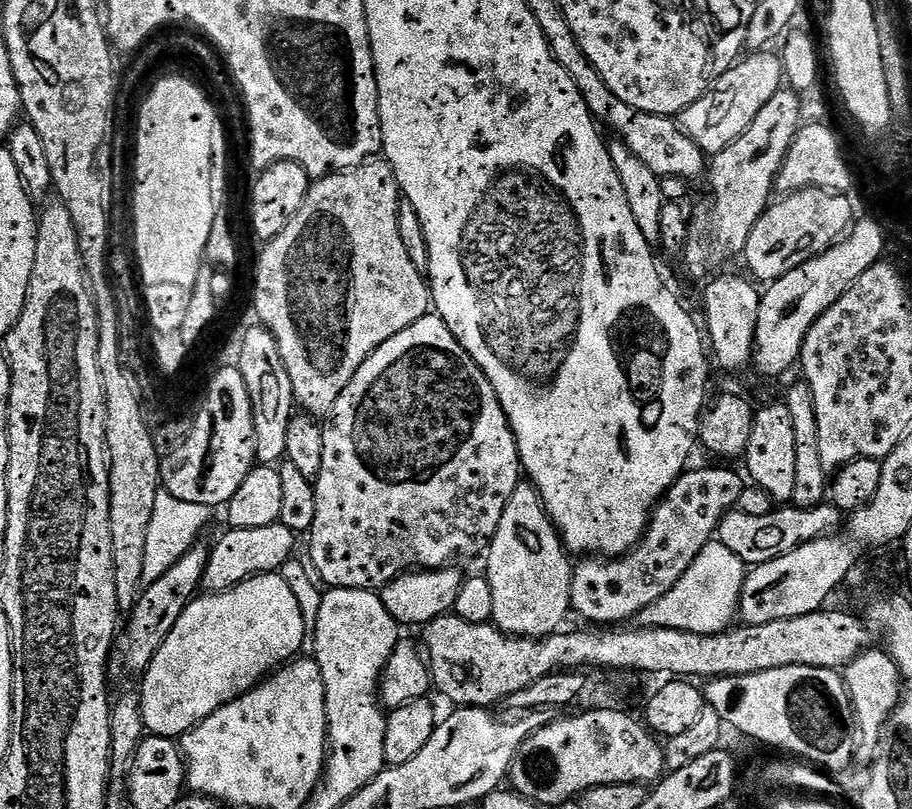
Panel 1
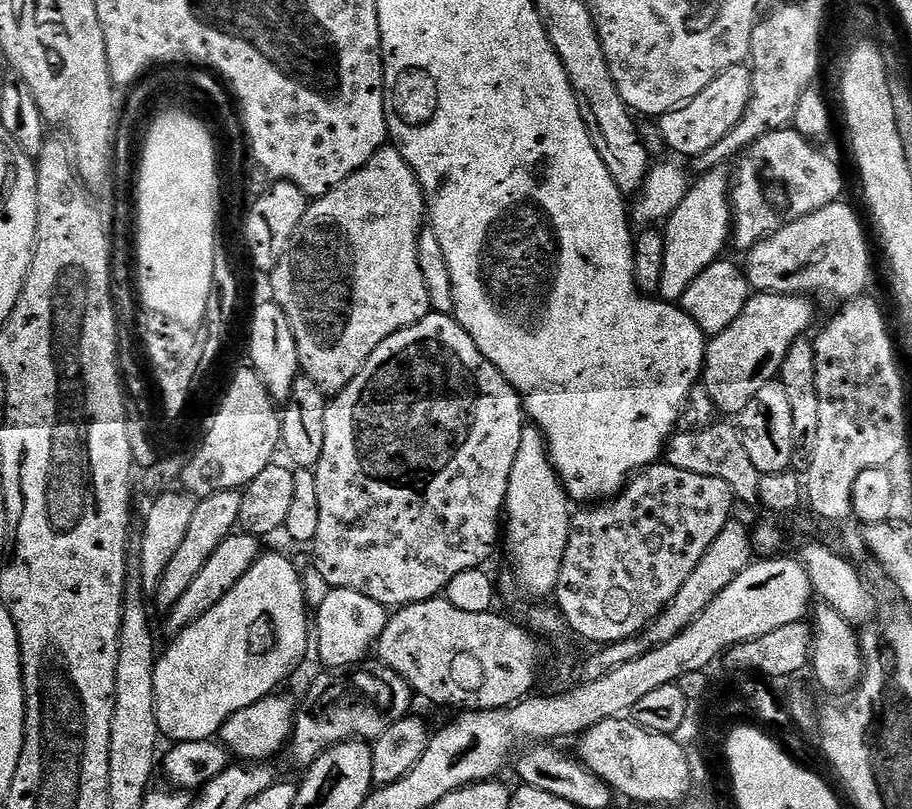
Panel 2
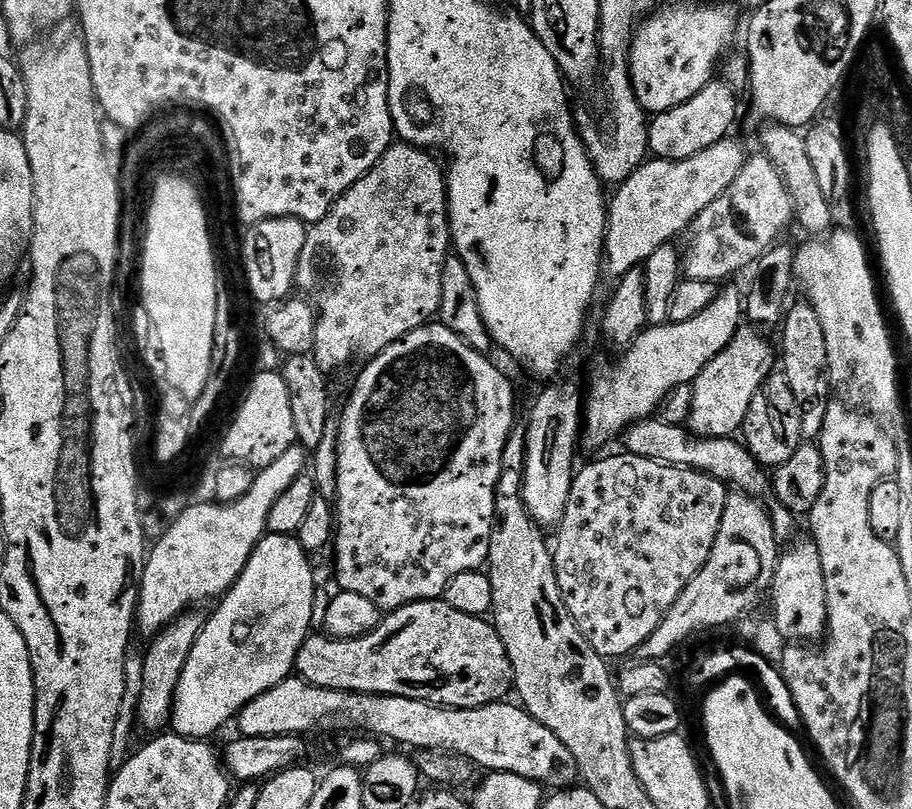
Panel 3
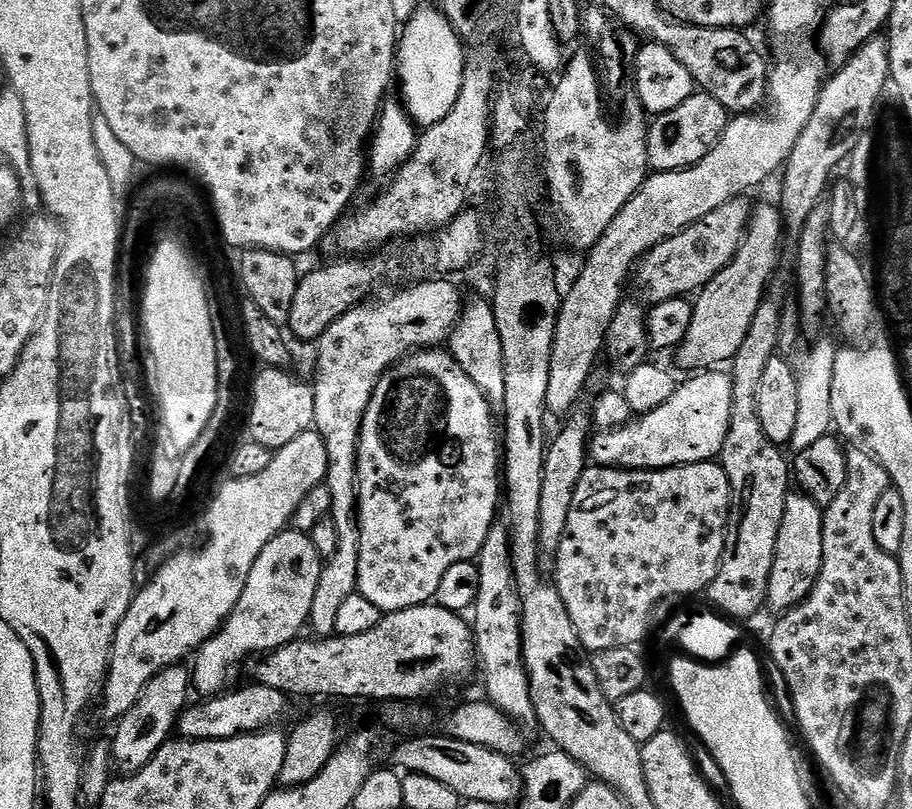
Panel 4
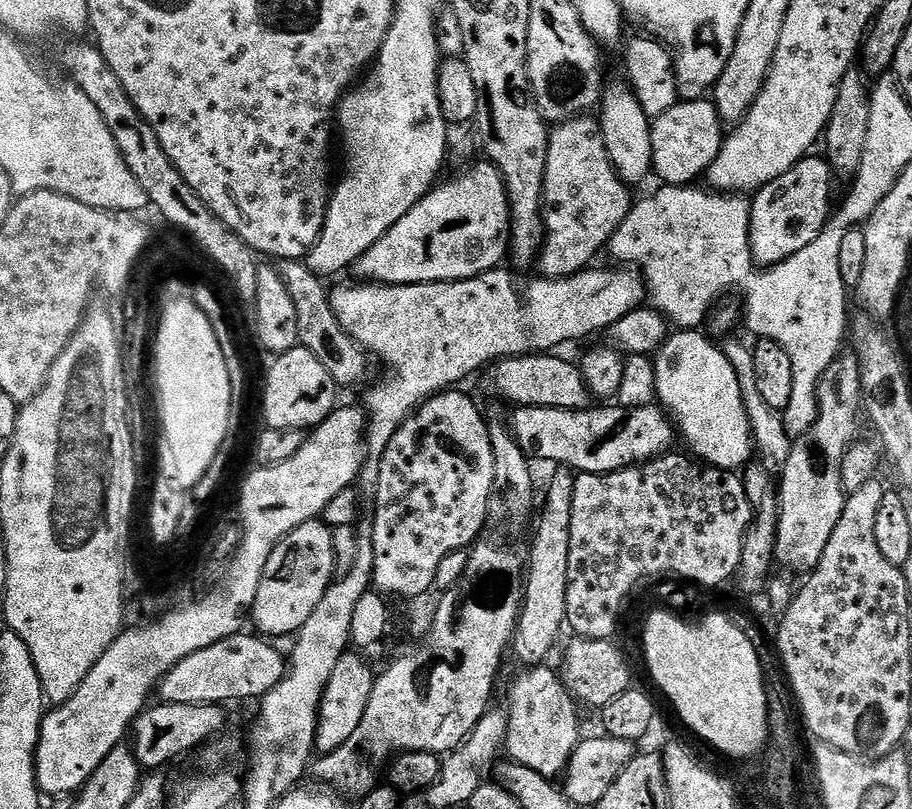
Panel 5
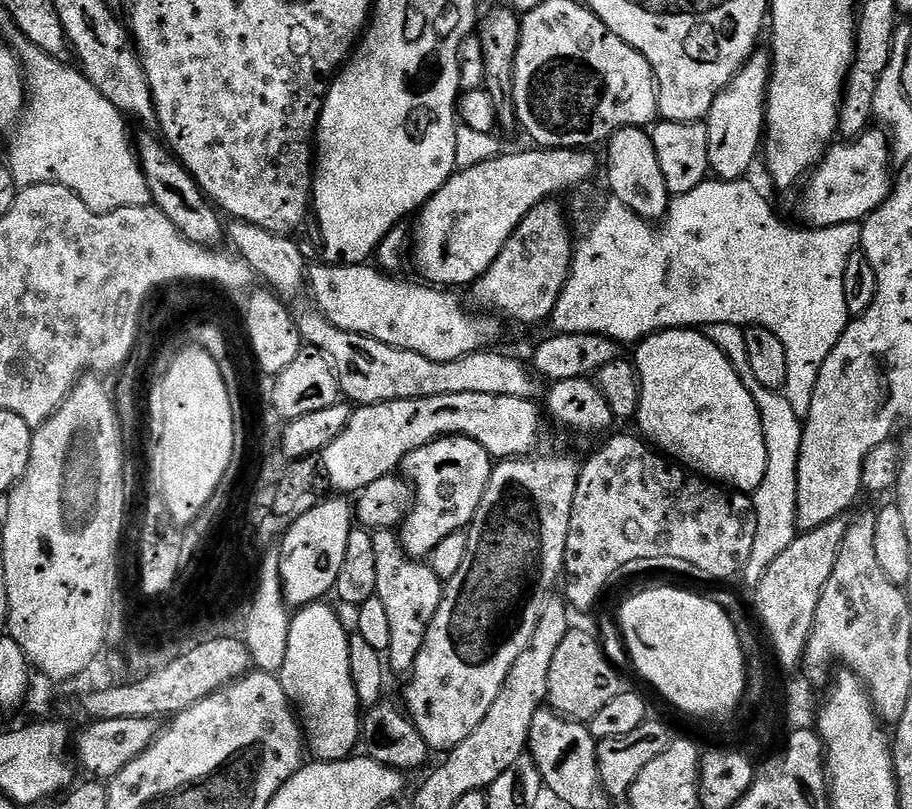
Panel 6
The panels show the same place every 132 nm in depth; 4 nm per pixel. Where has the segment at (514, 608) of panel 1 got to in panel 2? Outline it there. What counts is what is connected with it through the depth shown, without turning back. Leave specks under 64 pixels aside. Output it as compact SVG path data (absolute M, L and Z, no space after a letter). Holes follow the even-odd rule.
M535 426L525 427L522 434L522 446L518 446L514 467L510 469L510 486L504 507L508 556L512 559L512 572L521 590L532 596L551 597L558 586L574 512L568 509L568 493L548 456L544 435Z

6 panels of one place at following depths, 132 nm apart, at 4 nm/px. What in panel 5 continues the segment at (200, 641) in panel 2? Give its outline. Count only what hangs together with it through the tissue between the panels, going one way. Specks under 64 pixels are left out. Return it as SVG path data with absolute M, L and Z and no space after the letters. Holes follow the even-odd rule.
M319 519L306 522L298 526L289 534L281 544L270 554L270 562L266 562L266 570L262 574L262 582L258 586L258 594L254 598L250 609L250 616L256 619L256 624L265 637L291 636L299 633L301 626L314 614L314 606L322 602L322 594L334 582L336 576L336 563L334 562L334 542L332 531L327 524Z

